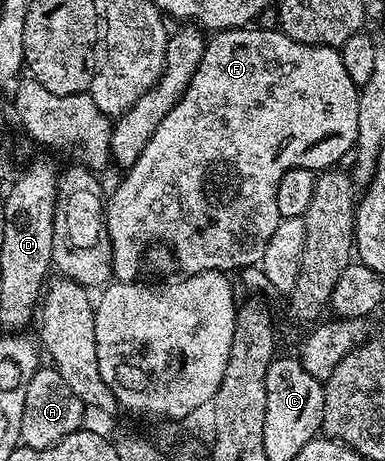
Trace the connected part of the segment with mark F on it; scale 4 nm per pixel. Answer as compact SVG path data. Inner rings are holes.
M234 28L231 30L216 31L206 41L203 60L199 60L199 68L187 92L163 116L159 128L147 140L141 155L135 160L133 166L124 171L125 179L113 190L113 195L108 195L105 202L105 223L111 240L111 254L113 264L113 278L118 282L138 281L137 274L143 270L143 263L149 253L149 247L154 244L168 243L178 267L182 266L186 275L198 274L204 270L224 270L226 272L244 272L256 267L263 260L263 252L267 252L267 240L275 233L275 228L281 223L279 204L275 204L275 192L279 192L279 180L283 180L283 172L292 166L308 166L310 168L329 168L345 153L352 151L357 145L359 132L359 104L357 96L359 87L347 76L347 68L343 68L340 49L332 46L312 46L303 44L299 40L291 40L279 28L273 30L253 30L254 28Z

